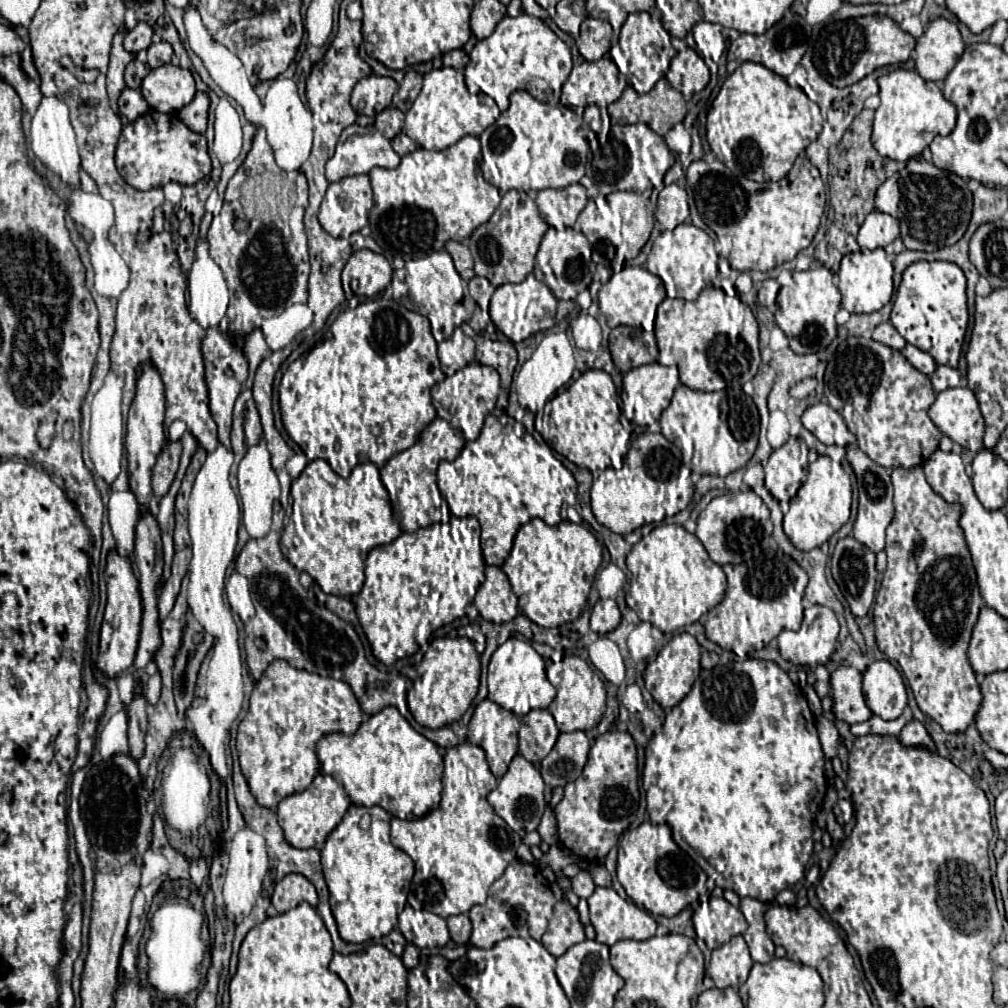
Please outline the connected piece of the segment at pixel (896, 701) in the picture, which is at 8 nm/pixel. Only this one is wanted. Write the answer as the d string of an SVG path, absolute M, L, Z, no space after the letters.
M874 660L868 664L862 674L862 688L872 714L884 720L898 718L908 704L902 674L888 660Z

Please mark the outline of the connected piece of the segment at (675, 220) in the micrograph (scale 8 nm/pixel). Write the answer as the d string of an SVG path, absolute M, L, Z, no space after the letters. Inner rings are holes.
M676 183L664 186L664 190L658 196L658 206L654 215L662 231L672 231L678 224L688 222L690 210L684 187Z

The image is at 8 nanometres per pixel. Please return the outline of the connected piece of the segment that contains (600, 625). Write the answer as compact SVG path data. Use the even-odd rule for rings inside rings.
M608 598L608 600L598 600L596 606L592 608L592 616L590 616L590 628L604 636L608 632L612 632L616 626L620 624L620 610L616 606L616 600Z

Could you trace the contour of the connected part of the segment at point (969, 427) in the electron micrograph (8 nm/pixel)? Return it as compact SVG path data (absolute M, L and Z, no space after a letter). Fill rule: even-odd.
M956 386L940 392L928 410L932 422L956 444L970 452L982 450L984 418L970 388Z

